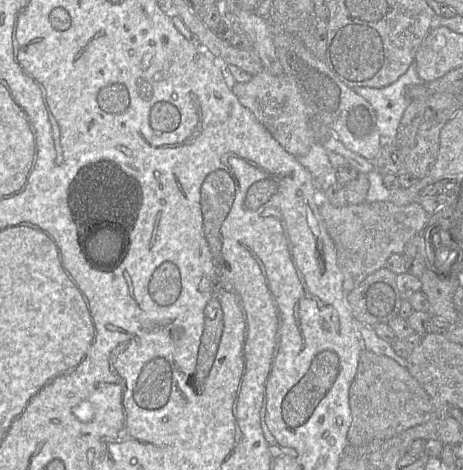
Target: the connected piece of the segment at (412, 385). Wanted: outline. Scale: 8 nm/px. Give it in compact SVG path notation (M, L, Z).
M363 350L360 355L357 372L349 389L349 405L352 421L347 439L353 446L389 439L435 418L435 408L429 395L408 369L387 356L368 350Z

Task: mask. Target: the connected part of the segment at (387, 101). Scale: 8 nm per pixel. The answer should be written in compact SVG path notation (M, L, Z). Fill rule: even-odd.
M415 61L397 81L383 88L355 87L353 90L374 108L380 135L396 138L403 113L412 101L407 90L425 83L417 73Z

